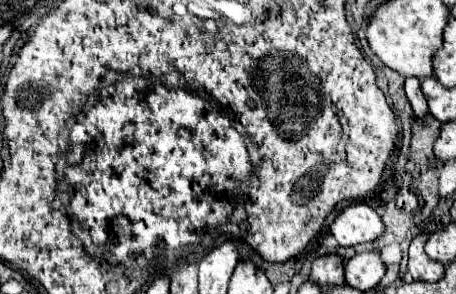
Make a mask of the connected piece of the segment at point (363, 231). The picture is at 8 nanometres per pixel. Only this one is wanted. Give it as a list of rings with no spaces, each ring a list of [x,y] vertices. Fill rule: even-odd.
[[[351,204],[341,210],[329,230],[341,246],[349,248],[377,240],[385,232],[385,224],[369,204]]]

